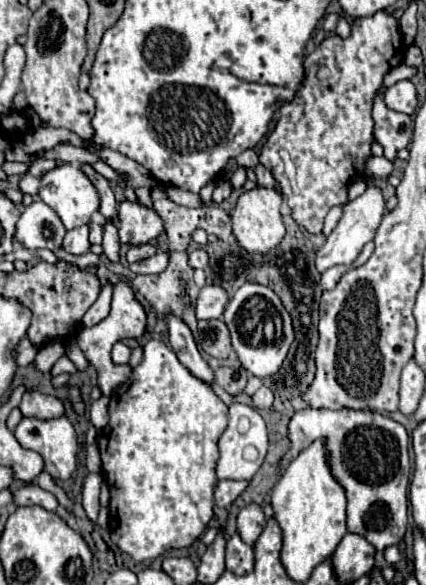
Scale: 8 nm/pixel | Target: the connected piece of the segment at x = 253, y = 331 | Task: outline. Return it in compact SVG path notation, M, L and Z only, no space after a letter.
M253 282L243 284L229 300L229 304L223 312L223 322L227 324L227 328L231 332L233 350L237 352L239 362L245 370L249 370L251 374L255 374L259 378L277 374L295 334L293 334L293 326L291 326L291 316L287 314L279 296L271 288L253 284Z

